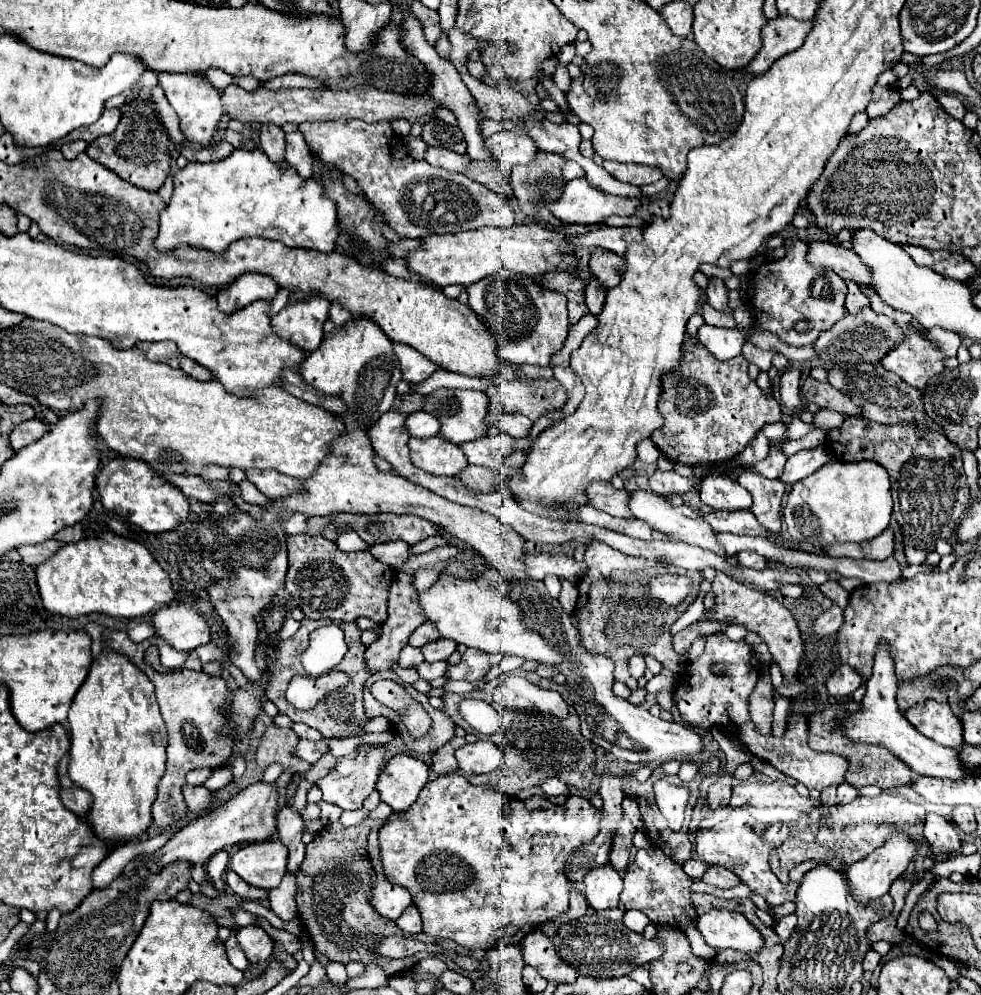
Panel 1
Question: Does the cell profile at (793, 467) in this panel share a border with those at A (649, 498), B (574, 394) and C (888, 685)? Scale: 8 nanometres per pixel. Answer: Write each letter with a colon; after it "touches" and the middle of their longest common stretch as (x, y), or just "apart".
A: apart
B: apart
C: apart

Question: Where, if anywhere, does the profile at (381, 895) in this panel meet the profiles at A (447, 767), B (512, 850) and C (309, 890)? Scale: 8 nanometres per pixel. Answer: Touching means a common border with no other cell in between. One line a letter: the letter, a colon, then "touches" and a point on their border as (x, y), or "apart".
A: apart
B: touches (402, 886)
C: touches (373, 905)

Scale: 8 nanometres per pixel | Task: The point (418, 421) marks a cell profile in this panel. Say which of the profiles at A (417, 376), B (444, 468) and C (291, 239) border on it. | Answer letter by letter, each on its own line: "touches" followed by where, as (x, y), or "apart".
A: apart
B: touches (424, 437)
C: apart

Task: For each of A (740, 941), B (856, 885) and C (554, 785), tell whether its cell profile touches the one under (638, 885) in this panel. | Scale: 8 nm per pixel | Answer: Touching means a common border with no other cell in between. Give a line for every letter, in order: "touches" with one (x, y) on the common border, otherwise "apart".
A: touches (703, 937)
B: apart
C: apart

